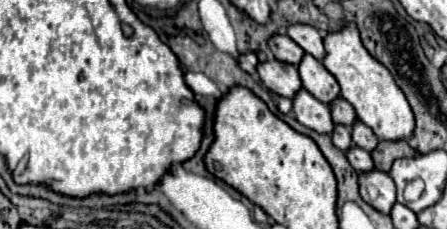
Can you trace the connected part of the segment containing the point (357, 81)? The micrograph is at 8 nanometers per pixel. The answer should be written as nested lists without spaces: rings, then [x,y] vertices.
[[[346,23],[340,31],[326,33],[322,37],[322,43],[326,51],[322,65],[336,77],[340,85],[340,95],[356,109],[358,119],[366,123],[378,139],[396,141],[410,137],[414,131],[412,109],[390,71],[380,61],[370,57],[370,53],[366,53],[358,27],[354,23]]]

